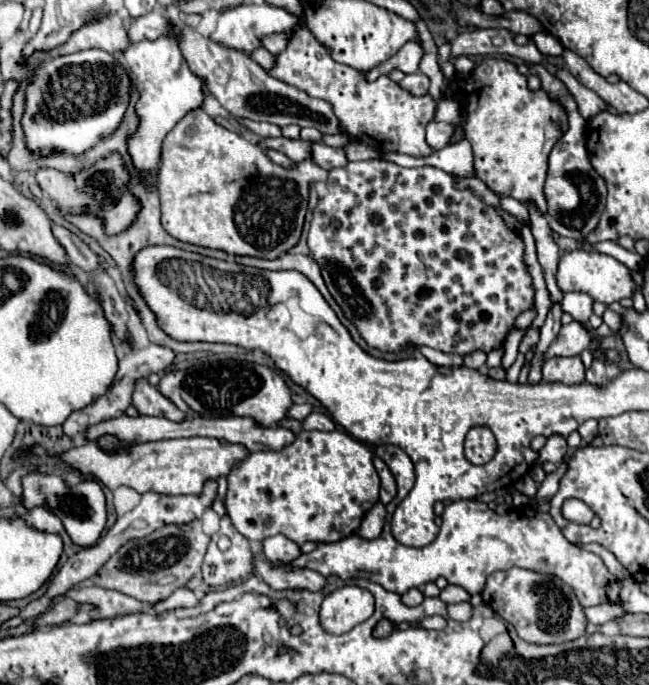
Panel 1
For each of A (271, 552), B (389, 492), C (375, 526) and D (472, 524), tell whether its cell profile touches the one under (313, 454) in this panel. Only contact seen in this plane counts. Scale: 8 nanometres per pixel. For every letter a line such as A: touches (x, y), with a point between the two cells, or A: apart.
A: touches (284, 536)
B: touches (378, 478)
C: touches (365, 514)
D: touches (337, 540)

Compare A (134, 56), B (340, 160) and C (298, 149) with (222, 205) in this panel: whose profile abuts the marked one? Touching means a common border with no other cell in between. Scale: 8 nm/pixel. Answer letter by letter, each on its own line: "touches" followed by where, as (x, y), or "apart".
A: touches (171, 130)
B: touches (319, 166)
C: touches (302, 160)

